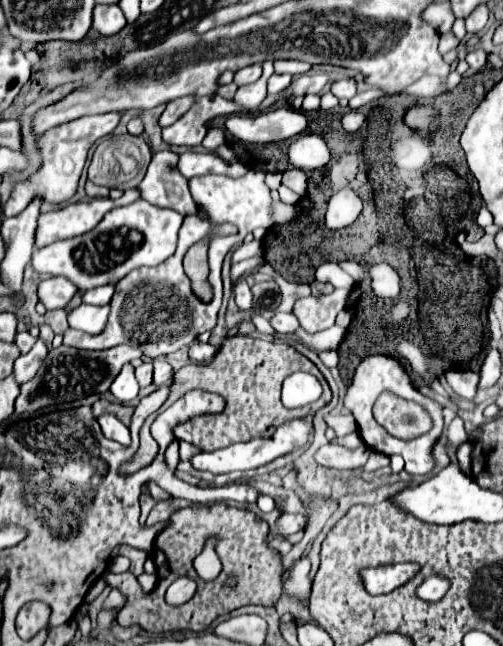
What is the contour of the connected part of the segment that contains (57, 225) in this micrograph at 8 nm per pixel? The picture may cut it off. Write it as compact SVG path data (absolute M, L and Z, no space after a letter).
M131 188L131 190L125 190L125 194L117 200L95 198L91 202L75 202L75 204L69 204L65 208L41 214L39 226L37 226L35 246L41 248L41 246L49 246L57 240L67 240L67 238L87 234L103 220L103 216L111 208L131 204L137 198L139 198L139 192L135 192Z

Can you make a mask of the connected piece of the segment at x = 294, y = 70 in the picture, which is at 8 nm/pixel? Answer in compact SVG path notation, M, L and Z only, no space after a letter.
M275 60L275 72L289 72L293 76L309 72L311 64L309 62L299 62L299 60Z

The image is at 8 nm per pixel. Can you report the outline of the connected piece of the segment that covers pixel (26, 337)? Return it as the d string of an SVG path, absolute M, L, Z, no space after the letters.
M23 330L23 332L17 332L17 336L15 336L15 344L19 346L19 350L21 350L23 354L31 350L33 342L35 342L35 338L33 338L33 336L31 336L27 330Z

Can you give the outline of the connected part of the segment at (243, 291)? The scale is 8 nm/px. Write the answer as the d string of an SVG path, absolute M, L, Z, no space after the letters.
M240 277L237 280L234 291L235 291L235 301L239 309L252 310L254 307L253 295L252 295L251 289L248 286L245 278Z

